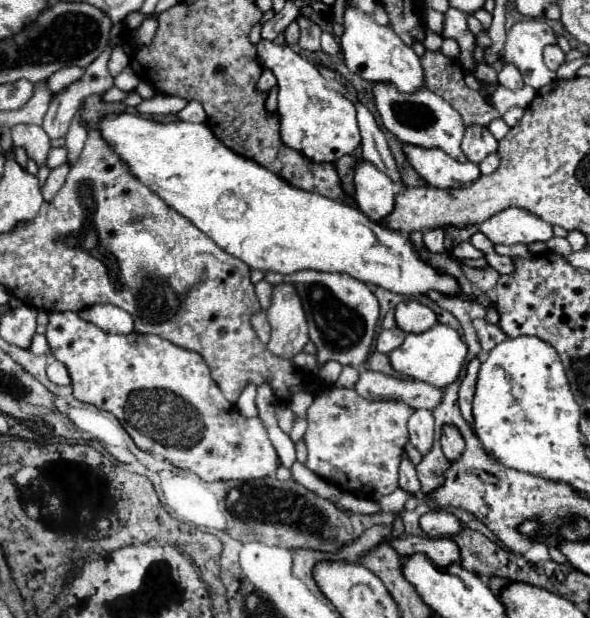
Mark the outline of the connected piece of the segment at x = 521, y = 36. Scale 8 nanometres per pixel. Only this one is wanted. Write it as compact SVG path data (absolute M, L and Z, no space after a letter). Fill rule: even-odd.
M524 19L508 31L502 59L520 69L526 85L540 89L556 79L556 73L542 61L542 49L550 43L556 43L556 37L546 21Z

